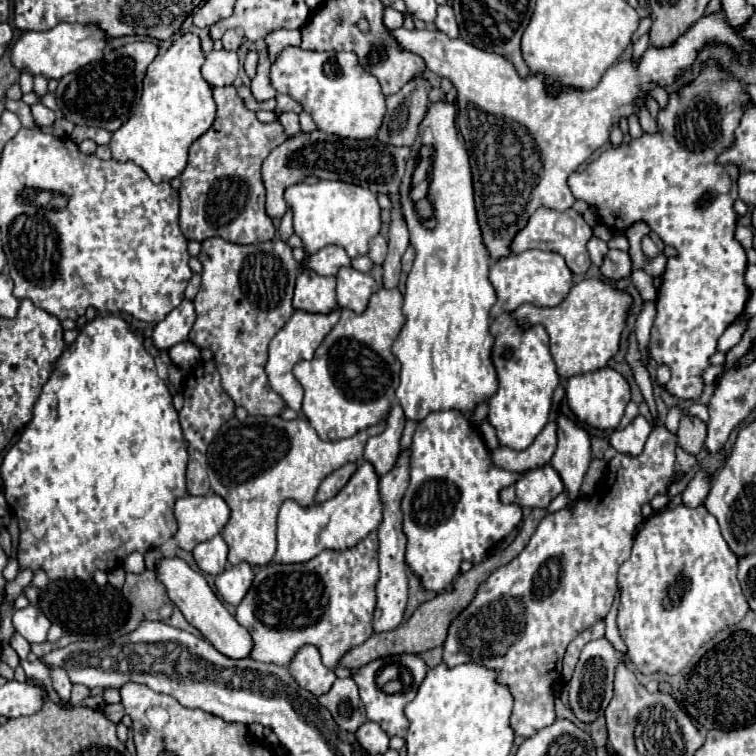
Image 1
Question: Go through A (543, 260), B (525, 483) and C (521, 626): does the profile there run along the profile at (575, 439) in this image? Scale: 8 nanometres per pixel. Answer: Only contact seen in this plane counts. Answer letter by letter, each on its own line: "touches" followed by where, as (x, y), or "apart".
A: apart
B: touches (558, 475)
C: touches (575, 501)

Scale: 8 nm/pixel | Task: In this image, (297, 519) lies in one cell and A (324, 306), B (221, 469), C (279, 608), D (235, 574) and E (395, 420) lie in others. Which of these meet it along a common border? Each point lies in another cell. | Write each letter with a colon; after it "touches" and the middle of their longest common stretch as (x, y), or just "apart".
A: apart
B: touches (276, 520)
C: touches (322, 551)
D: apart
E: touches (373, 467)

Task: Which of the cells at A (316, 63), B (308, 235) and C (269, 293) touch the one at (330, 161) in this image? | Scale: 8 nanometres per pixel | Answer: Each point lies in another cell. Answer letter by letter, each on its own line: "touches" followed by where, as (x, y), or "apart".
A: touches (344, 137)
B: touches (350, 183)
C: apart

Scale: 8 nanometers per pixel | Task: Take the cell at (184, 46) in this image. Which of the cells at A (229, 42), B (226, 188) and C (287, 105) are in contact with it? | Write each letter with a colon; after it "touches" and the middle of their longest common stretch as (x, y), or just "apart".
A: apart
B: touches (203, 133)
C: apart

